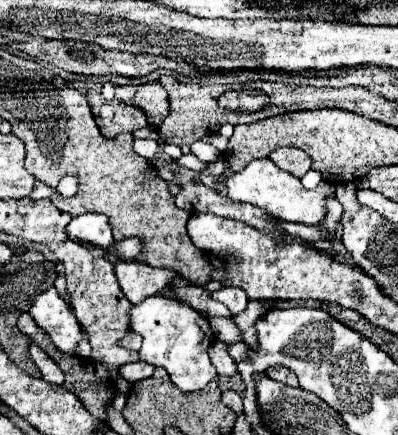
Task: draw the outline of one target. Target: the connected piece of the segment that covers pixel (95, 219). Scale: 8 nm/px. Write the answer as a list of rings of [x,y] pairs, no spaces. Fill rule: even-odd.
[[[80,214],[72,218],[72,222],[66,226],[66,234],[70,240],[78,240],[82,244],[94,244],[106,252],[106,256],[114,260],[122,260],[120,252],[114,248],[112,228],[102,214]]]

